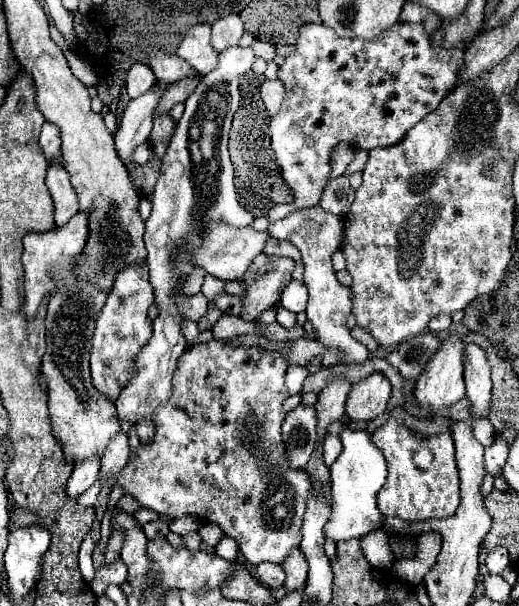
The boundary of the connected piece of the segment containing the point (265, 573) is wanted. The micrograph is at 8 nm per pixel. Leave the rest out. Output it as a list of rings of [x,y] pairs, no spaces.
[[[262,562],[256,566],[256,574],[258,574],[258,580],[268,586],[268,588],[280,588],[284,584],[284,570],[280,564],[272,564],[272,562]]]

